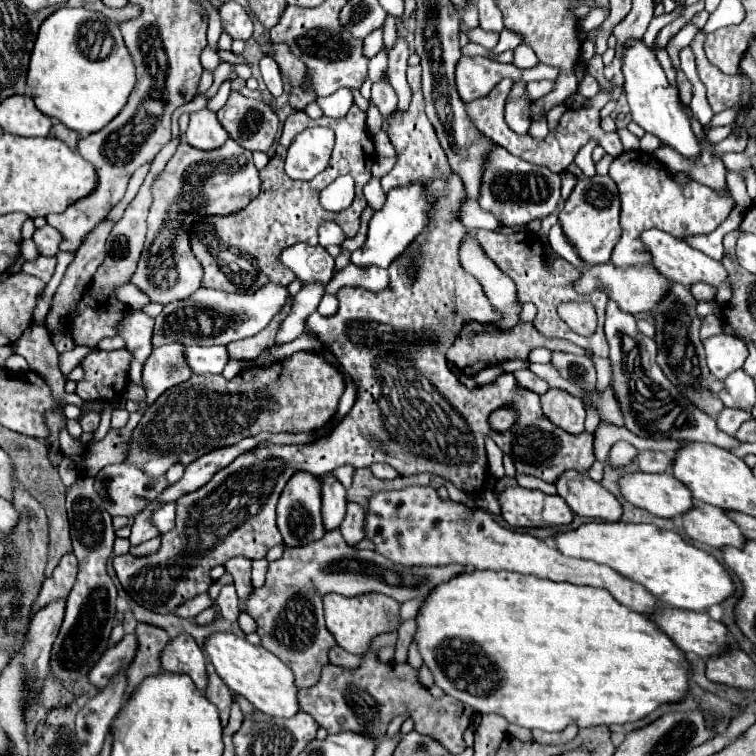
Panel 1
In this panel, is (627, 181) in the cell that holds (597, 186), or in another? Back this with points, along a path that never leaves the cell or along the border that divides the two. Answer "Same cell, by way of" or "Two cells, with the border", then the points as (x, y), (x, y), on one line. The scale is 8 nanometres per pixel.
Two cells, with the border (609, 175), (614, 180), (619, 191), (619, 200), (621, 201), (620, 225), (622, 228), (622, 236), (612, 251), (611, 262)

